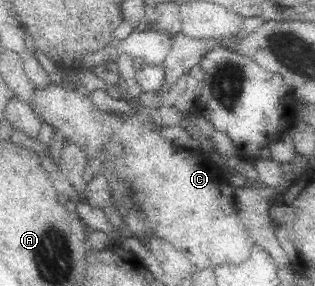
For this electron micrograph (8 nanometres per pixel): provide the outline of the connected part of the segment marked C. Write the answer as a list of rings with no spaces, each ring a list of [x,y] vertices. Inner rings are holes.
[[[50,85],[47,90],[34,89],[34,108],[42,121],[58,128],[67,141],[77,145],[89,163],[96,165],[110,188],[112,209],[120,217],[126,234],[145,243],[147,236],[168,241],[196,269],[214,269],[220,265],[240,265],[252,255],[252,239],[237,214],[234,187],[227,179],[222,163],[196,149],[177,147],[162,136],[161,127],[152,120],[149,111],[135,104],[132,112],[103,112],[96,108],[88,94],[81,89],[66,90]],[[113,139],[120,147],[119,154],[104,150],[104,143]]]

